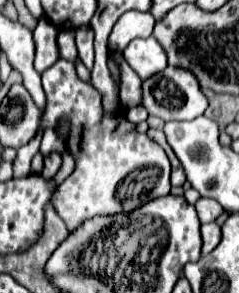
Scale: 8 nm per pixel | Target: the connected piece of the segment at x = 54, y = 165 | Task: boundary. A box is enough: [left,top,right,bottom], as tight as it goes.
[41,152,61,180]

